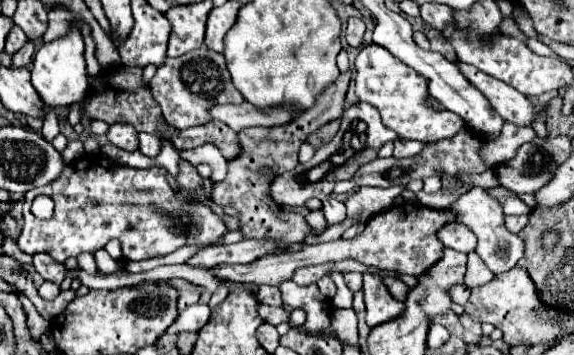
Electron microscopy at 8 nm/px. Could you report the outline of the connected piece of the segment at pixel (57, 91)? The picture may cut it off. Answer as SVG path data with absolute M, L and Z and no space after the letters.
M72 30L70 34L66 34L60 40L44 44L34 54L32 86L40 94L42 102L52 110L72 106L86 98L90 82L88 82L88 72L86 72L86 62L84 62L84 42L82 42L82 36L78 30Z

